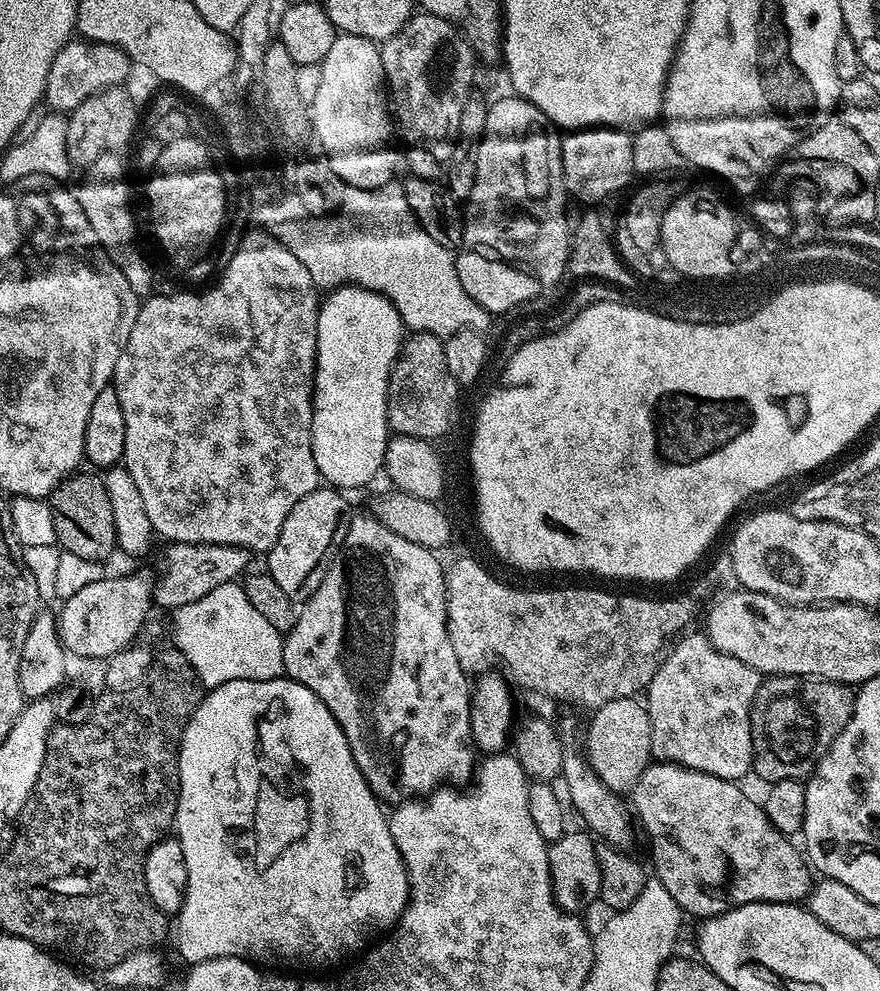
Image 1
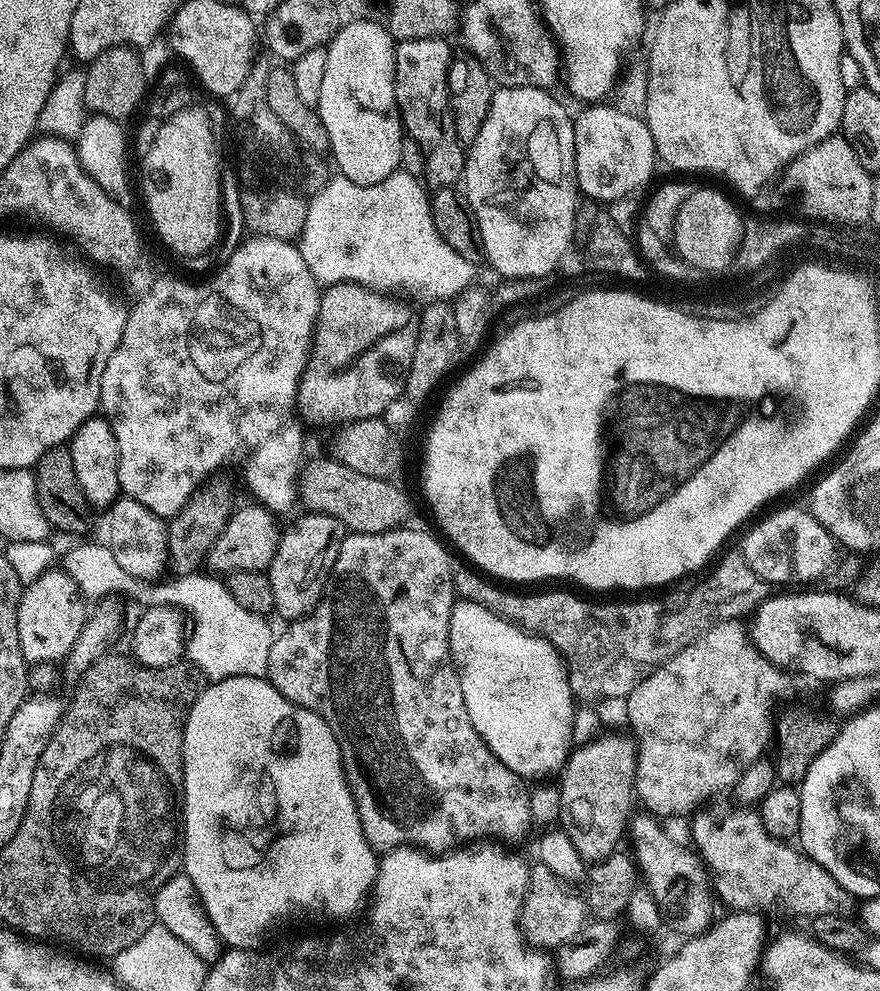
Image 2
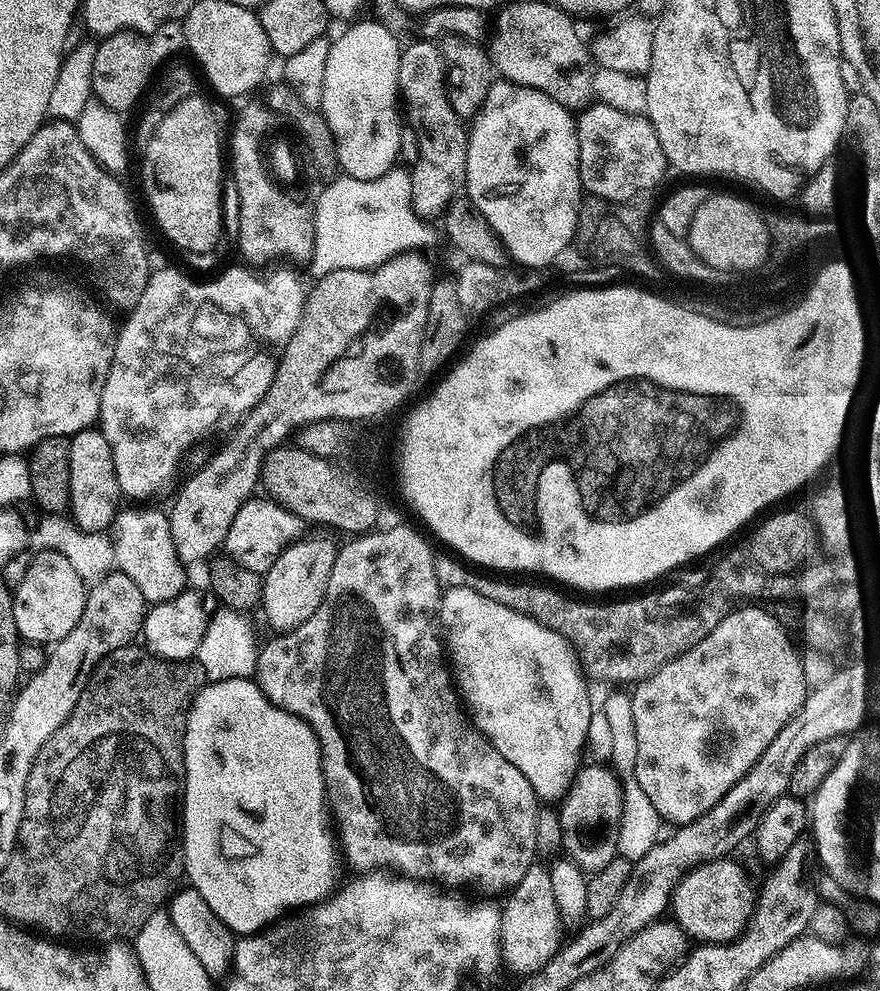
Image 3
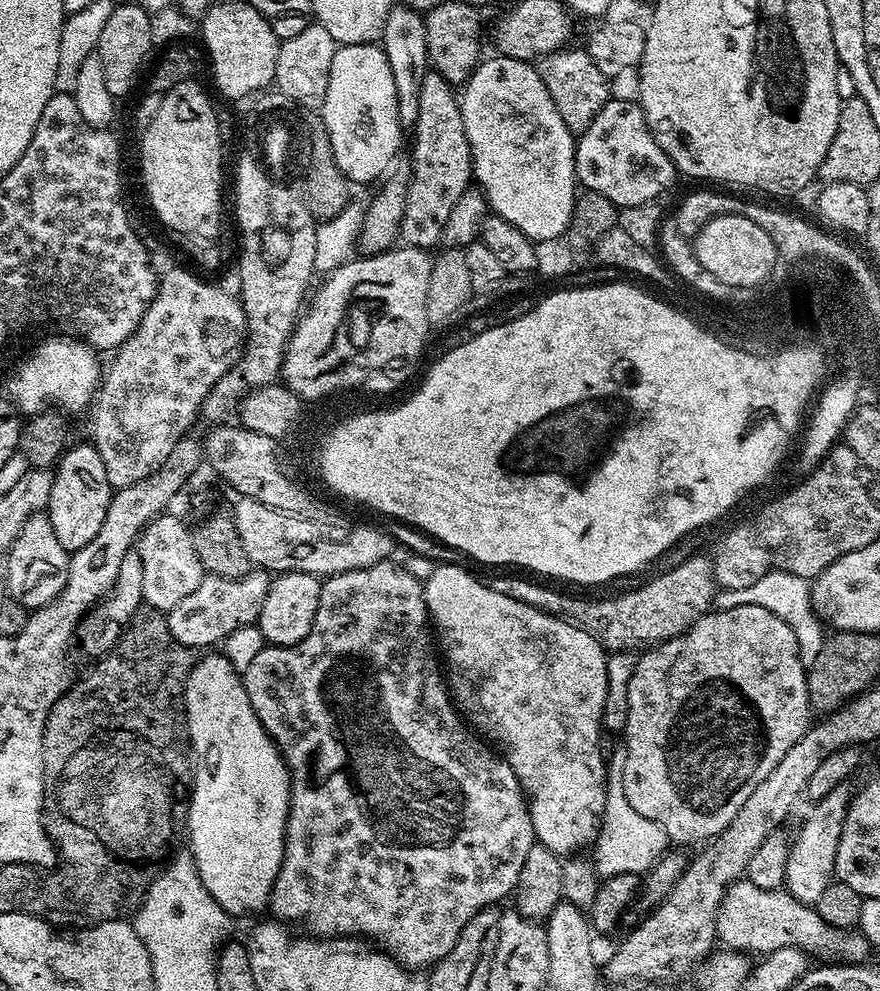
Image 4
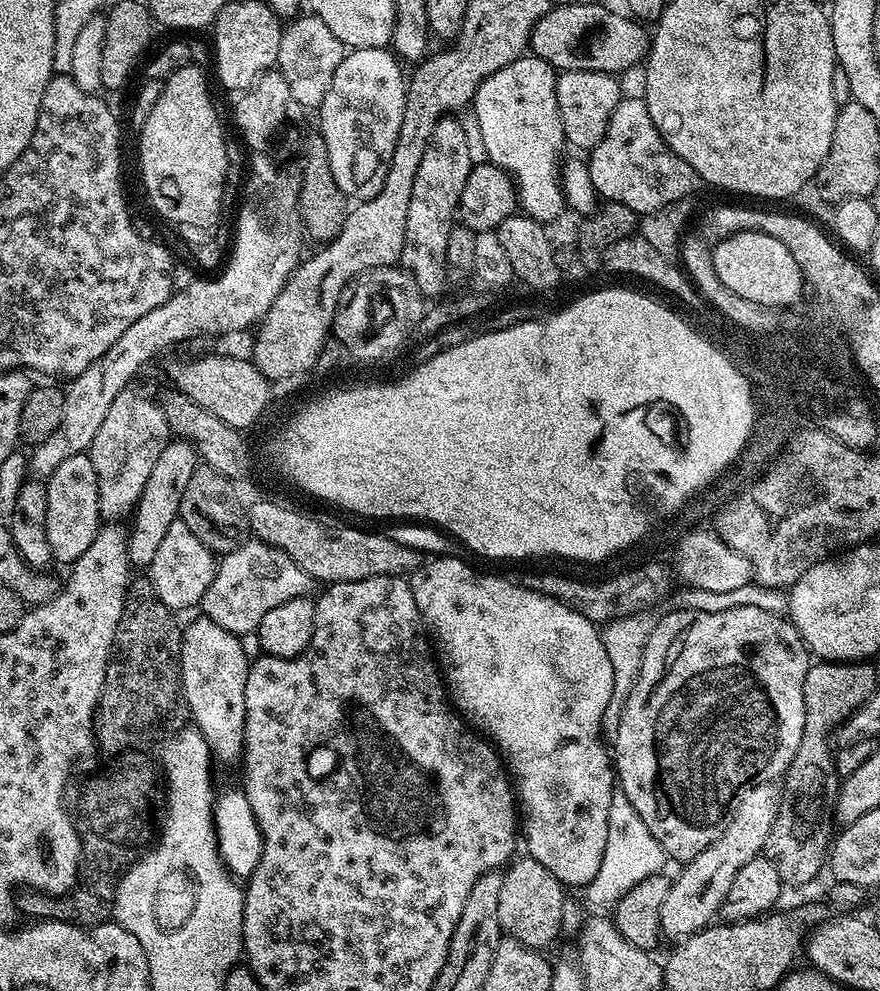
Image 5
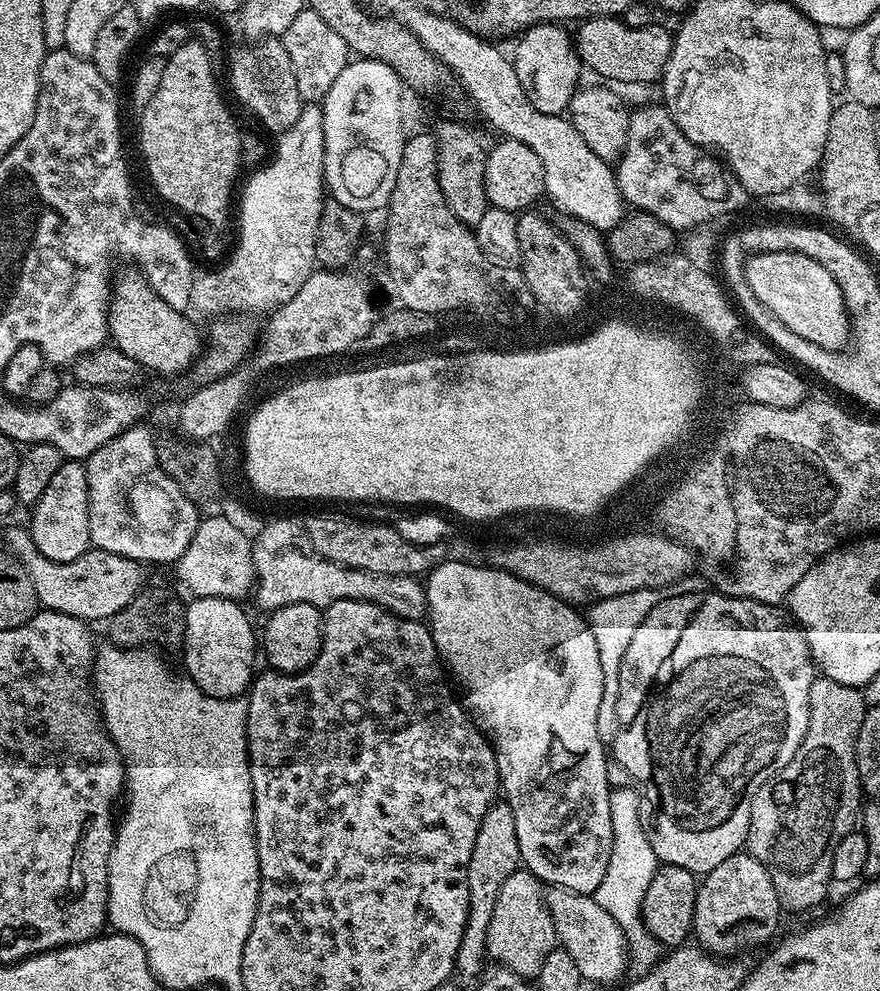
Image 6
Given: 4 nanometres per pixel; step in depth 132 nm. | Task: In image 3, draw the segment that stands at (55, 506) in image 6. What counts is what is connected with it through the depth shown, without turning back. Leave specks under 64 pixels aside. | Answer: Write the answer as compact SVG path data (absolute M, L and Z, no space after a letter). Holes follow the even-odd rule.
M99 427L84 428L68 440L70 446L70 519L84 532L103 533L113 527L122 493L110 454L110 442L100 433Z

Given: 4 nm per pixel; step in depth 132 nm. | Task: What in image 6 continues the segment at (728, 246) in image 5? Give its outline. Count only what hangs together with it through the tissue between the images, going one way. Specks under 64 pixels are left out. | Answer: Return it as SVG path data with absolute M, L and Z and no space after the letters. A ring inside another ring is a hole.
M771 252L770 254L758 254L750 256L744 262L744 277L758 302L766 306L771 313L784 322L790 330L800 334L807 342L816 343L826 350L841 351L847 349L850 344L850 321L848 308L842 298L842 290L838 282L814 258L806 258L806 254L794 254L793 252Z

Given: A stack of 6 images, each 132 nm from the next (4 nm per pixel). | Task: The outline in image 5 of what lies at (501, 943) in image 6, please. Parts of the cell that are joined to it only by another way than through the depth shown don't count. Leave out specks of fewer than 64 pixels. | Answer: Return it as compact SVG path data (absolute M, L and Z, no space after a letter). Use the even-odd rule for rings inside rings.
M527 854L521 856L521 860L519 858L513 859L503 873L502 895L498 897L498 922L500 923L501 933L522 942L527 948L544 950L547 949L547 944L557 942L560 935L566 888L558 878L554 878L554 874L550 874L550 870L546 870L546 866L542 866L542 862L538 862Z

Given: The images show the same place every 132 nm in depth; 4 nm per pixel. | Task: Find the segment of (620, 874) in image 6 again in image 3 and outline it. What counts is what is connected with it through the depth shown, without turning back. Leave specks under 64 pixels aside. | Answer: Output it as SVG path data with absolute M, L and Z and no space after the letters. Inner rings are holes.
M614 690L607 696L600 710L606 715L611 727L612 754L610 766L621 783L622 812L619 820L618 836L616 838L617 855L635 863L648 853L659 840L662 821L657 810L650 803L650 798L642 791L636 776L638 738L635 733L634 710L631 695L624 690Z

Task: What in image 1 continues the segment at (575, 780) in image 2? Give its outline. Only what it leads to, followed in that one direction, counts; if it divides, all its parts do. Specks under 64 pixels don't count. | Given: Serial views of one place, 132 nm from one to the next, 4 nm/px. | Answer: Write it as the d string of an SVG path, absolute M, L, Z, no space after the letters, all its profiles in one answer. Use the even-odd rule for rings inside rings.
M627 696L614 698L614 702L606 702L601 708L591 713L592 721L586 724L586 755L588 764L606 787L617 794L627 793L638 782L640 775L647 770L652 755L652 727L647 707L639 704L639 699Z

